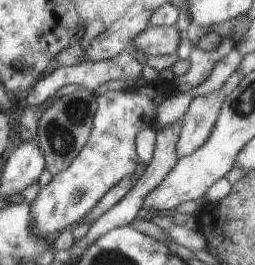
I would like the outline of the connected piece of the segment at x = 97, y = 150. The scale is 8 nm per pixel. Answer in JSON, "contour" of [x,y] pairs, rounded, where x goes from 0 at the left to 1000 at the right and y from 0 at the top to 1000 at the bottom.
{"contour":[[[620,298],[580,309],[565,328],[525,321],[471,343],[431,340],[369,370],[376,419],[353,502],[314,577],[243,653],[208,660],[196,683],[145,721],[122,766],[110,811],[125,834],[125,879],[188,898],[294,849],[439,698],[463,691],[486,660],[518,653],[545,615],[525,570],[533,502],[604,457],[616,400],[702,362],[671,328],[671,309]]]}

